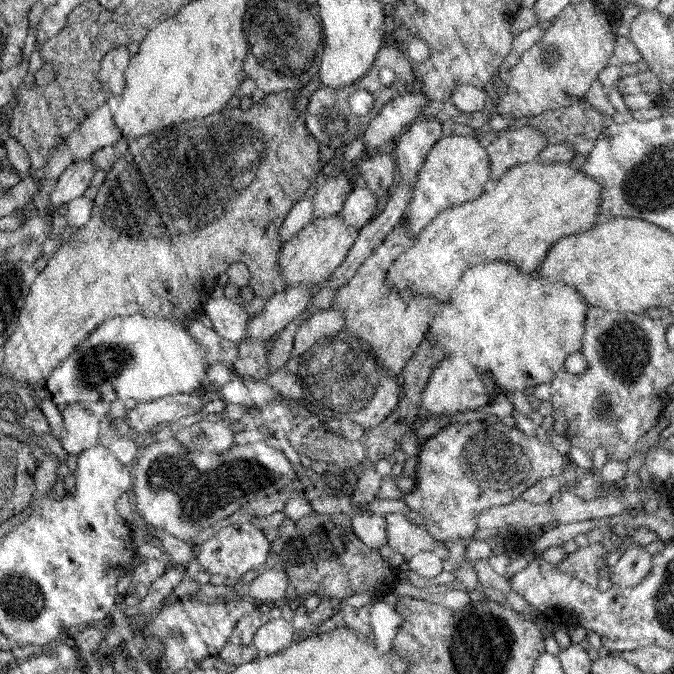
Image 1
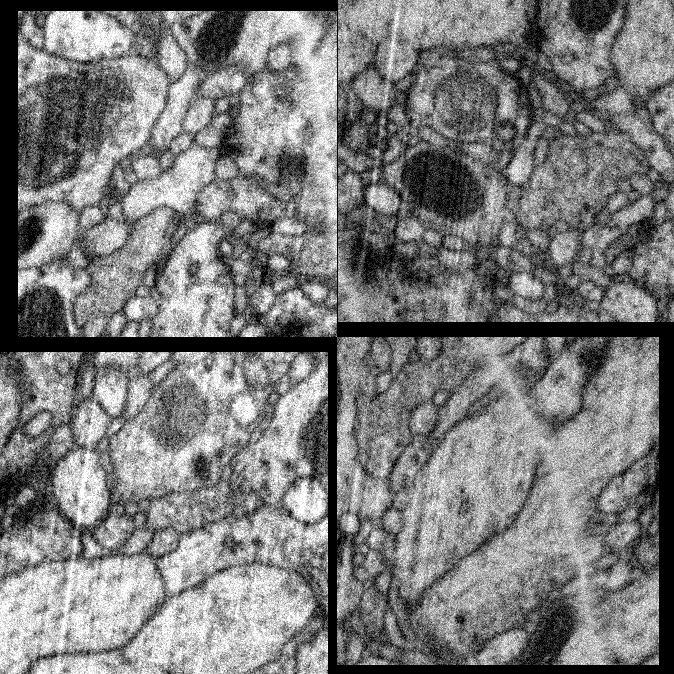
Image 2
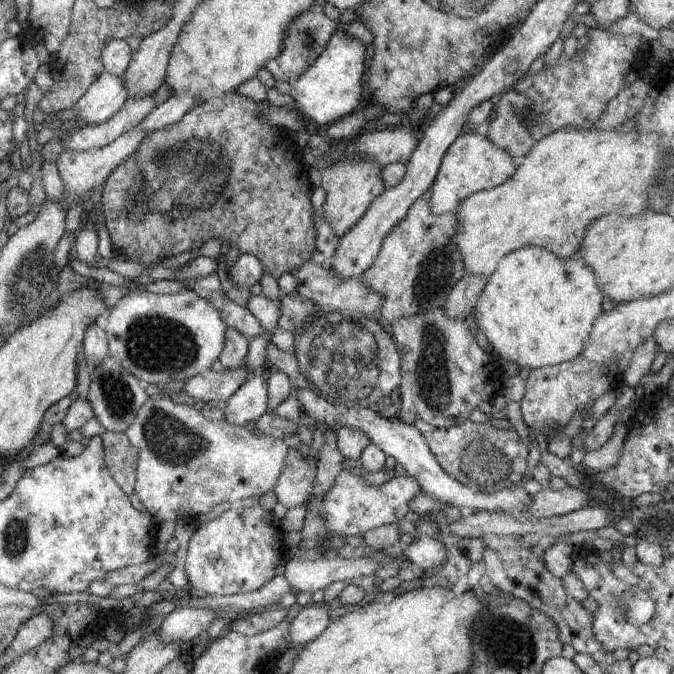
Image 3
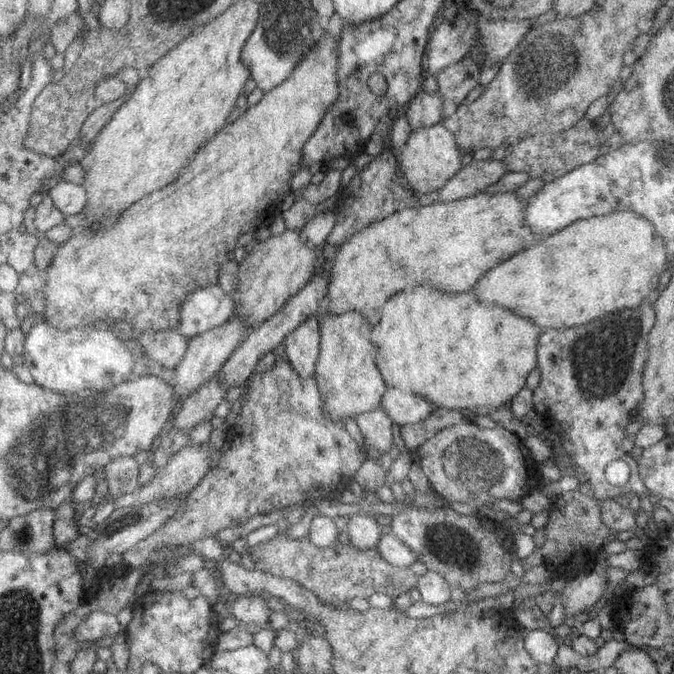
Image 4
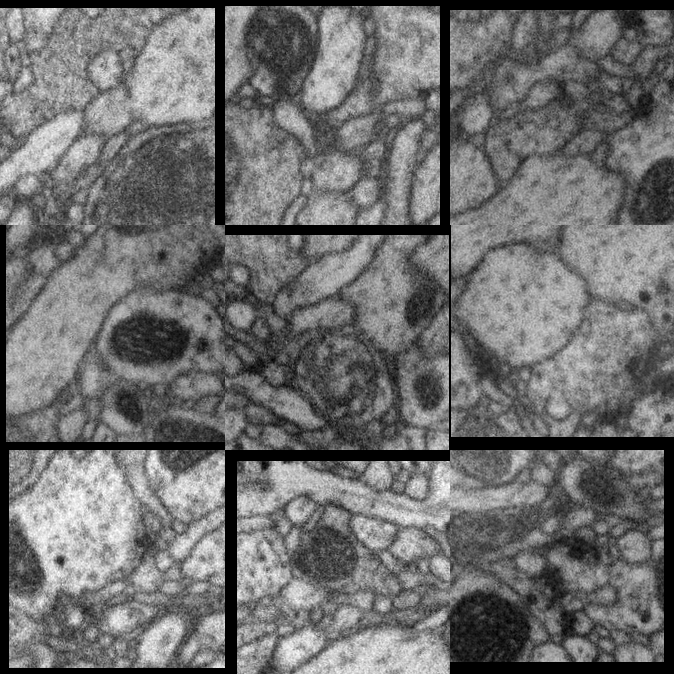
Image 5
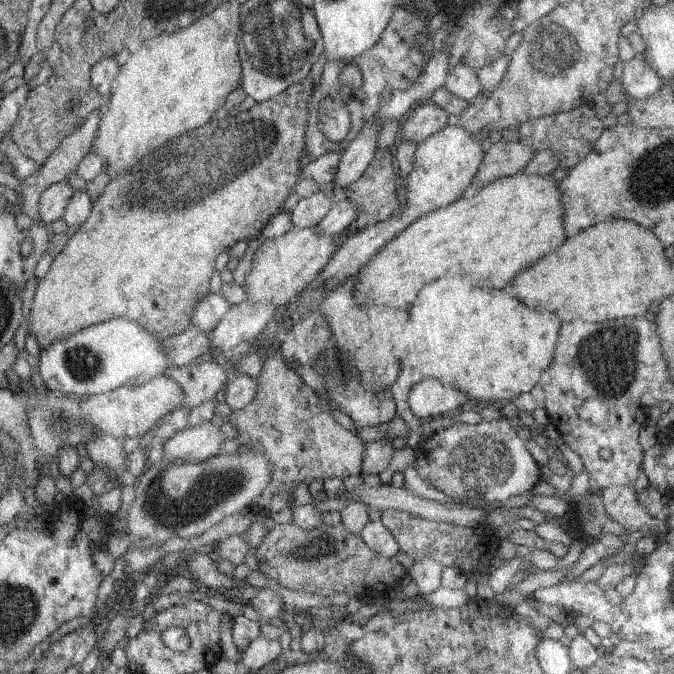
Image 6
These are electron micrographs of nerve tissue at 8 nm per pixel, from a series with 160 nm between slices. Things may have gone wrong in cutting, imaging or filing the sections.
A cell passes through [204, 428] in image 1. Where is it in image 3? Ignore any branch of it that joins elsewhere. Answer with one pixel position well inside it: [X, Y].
[247, 405]

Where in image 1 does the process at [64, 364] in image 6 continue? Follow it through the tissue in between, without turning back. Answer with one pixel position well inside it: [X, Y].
[140, 358]

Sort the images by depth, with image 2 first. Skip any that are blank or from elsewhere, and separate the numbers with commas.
2, 4, 6, 1, 5, 3

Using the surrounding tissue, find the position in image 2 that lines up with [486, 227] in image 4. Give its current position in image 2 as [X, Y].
[149, 573]

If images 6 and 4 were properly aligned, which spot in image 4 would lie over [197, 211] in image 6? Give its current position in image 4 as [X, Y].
[208, 201]

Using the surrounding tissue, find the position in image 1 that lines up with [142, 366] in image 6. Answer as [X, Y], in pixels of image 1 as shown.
[135, 375]

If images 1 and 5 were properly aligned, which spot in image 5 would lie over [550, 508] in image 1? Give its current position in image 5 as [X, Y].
[536, 493]

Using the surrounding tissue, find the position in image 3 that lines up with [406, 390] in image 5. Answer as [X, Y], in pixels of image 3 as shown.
[407, 380]

